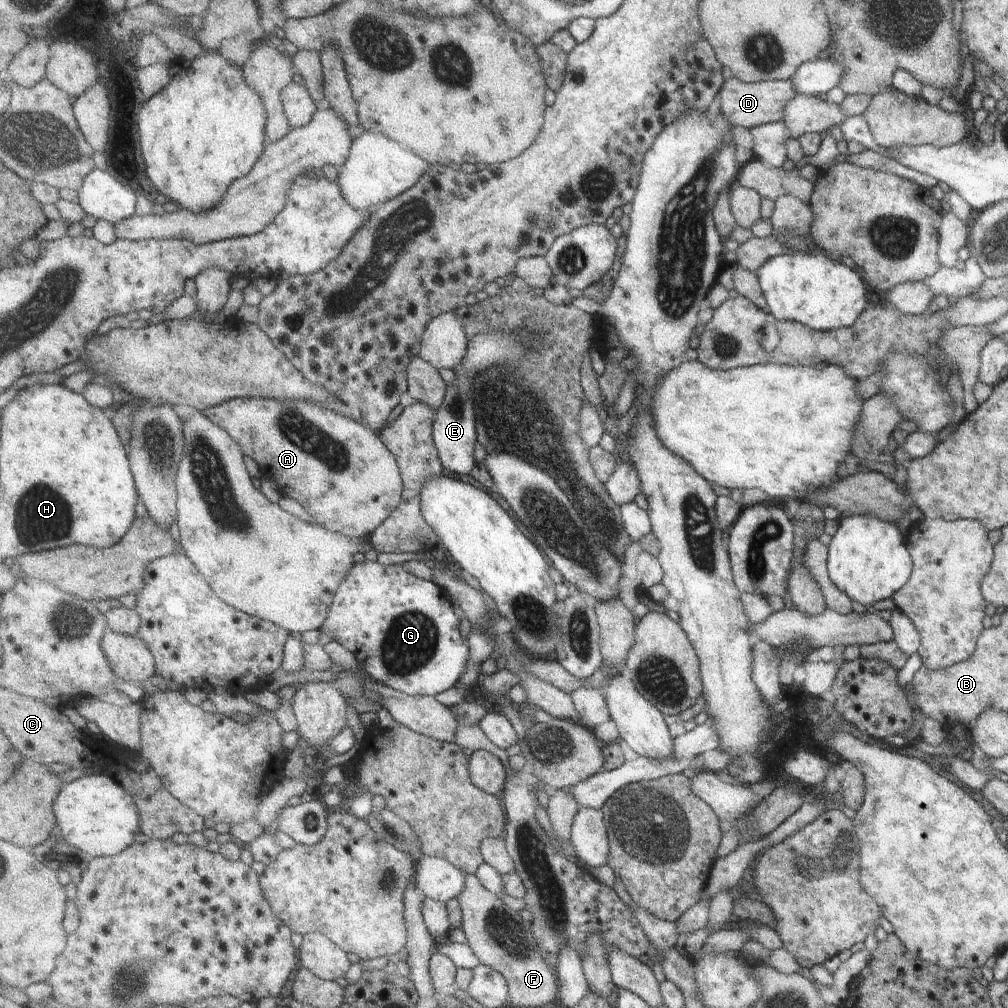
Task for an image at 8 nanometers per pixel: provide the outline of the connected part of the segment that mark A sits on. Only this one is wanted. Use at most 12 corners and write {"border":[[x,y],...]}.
{"border":[[307,400],[204,413],[315,523],[371,537],[404,483],[379,434]]}

